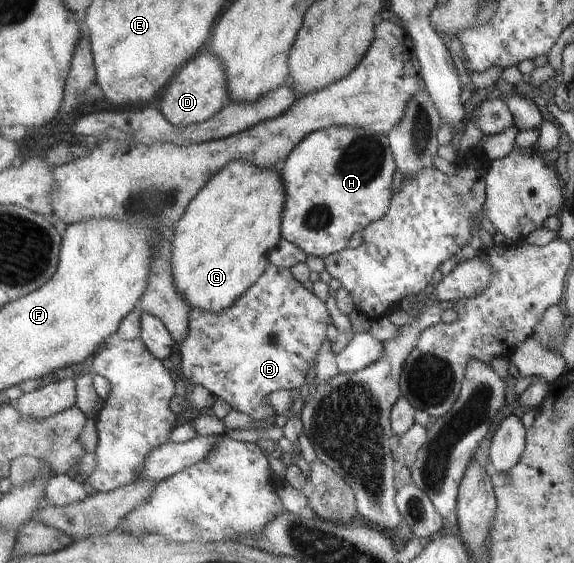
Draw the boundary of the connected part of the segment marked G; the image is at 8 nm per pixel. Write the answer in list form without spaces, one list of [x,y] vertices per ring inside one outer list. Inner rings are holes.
[[[244,161],[231,162],[230,165],[225,166],[215,177],[211,178],[211,181],[203,188],[199,196],[191,202],[190,206],[187,208],[187,213],[173,226],[172,232],[170,233],[173,242],[171,258],[172,274],[176,288],[183,296],[183,299],[192,308],[200,309],[207,313],[222,314],[230,309],[231,306],[234,305],[244,293],[247,293],[248,289],[251,289],[252,286],[263,277],[263,274],[267,272],[272,249],[275,249],[283,238],[281,233],[281,222],[285,203],[285,188],[279,169],[281,169],[280,166],[278,166],[276,170],[261,169],[256,165],[250,165]]]

